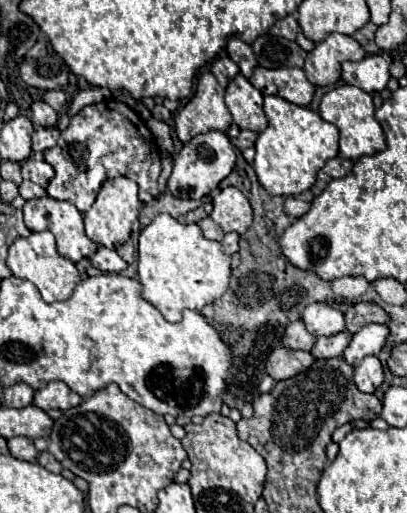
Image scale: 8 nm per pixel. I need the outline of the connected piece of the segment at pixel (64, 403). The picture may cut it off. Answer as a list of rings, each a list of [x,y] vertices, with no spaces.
[[[51,380],[45,388],[37,390],[35,398],[33,398],[33,404],[41,410],[51,410],[51,408],[69,410],[73,406],[79,406],[81,402],[83,402],[83,398],[79,394],[71,392],[69,386],[61,380]]]

